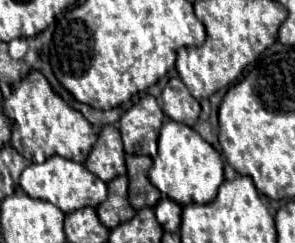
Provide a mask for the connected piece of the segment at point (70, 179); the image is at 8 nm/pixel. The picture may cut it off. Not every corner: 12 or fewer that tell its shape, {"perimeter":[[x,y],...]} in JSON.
{"perimeter":[[51,156],[19,184],[65,214],[97,208],[107,184],[83,164]]}

